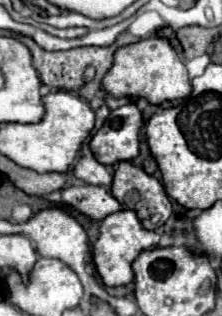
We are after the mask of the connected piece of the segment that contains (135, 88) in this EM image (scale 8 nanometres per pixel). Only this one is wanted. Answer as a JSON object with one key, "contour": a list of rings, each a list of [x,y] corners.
{"contour":[[[147,38],[115,52],[115,62],[103,78],[103,90],[113,98],[145,98],[149,104],[159,106],[163,102],[187,98],[191,94],[191,80],[187,76],[185,64],[169,40]]]}

